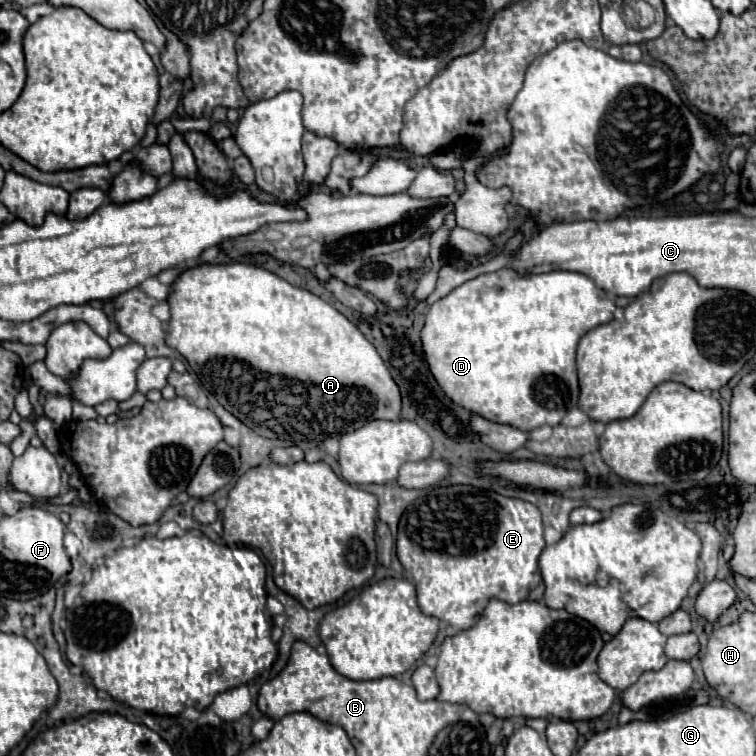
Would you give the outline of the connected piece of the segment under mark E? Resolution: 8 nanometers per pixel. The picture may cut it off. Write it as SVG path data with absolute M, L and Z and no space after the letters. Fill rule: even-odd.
M436 486L436 488L430 488L424 496L416 498L408 508L406 512L402 514L400 518L400 526L398 526L398 540L396 540L396 550L398 550L398 560L400 564L404 566L404 570L410 574L412 572L412 582L416 586L416 594L418 594L418 606L420 610L426 614L426 616L434 616L446 624L450 624L456 632L460 630L466 630L470 626L474 626L474 620L484 612L486 604L490 598L498 598L502 602L508 602L508 604L518 604L522 600L528 598L530 590L534 590L542 576L540 576L540 568L538 568L538 556L540 552L544 550L546 542L544 542L544 526L542 526L542 516L540 516L540 510L530 504L530 502L524 502L524 500L518 500L518 498L506 498L506 496L500 496L492 490L480 490L480 488L474 488L474 486Z

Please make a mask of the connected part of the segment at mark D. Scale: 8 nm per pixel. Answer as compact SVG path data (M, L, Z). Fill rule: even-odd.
M502 268L462 284L432 304L420 338L430 372L452 402L490 422L532 432L544 424L558 426L566 412L576 408L580 394L574 360L578 340L590 328L610 322L614 310L608 294L580 272L518 274L512 268Z

